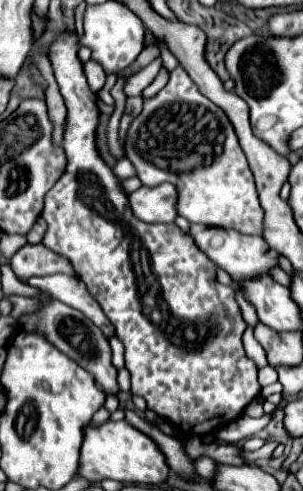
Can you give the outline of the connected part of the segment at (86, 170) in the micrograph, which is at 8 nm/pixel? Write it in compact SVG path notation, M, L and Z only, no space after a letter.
M64 33L50 49L52 69L68 107L62 143L68 165L56 185L46 193L44 219L48 231L42 243L54 253L70 259L78 277L86 283L92 297L116 327L116 335L126 349L126 369L132 375L132 393L144 397L148 409L182 425L184 431L206 435L240 417L244 407L258 397L262 389L256 377L258 367L246 357L242 345L246 323L234 299L234 289L216 281L216 265L204 257L188 233L174 223L146 225L130 213L130 201L126 201L128 195L122 189L122 181L106 165L96 147L96 129L100 123L100 111L96 105L98 95L90 89L76 51L78 35L74 33Z

